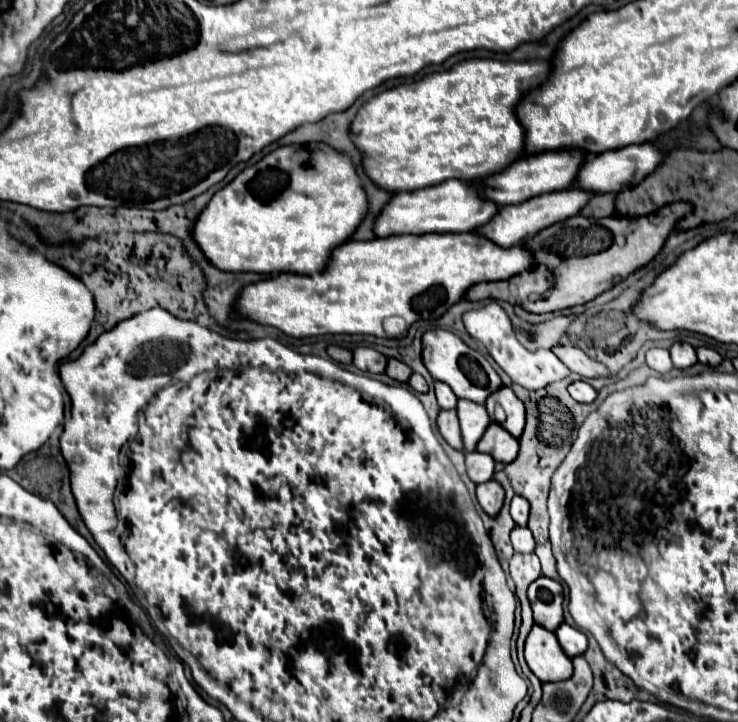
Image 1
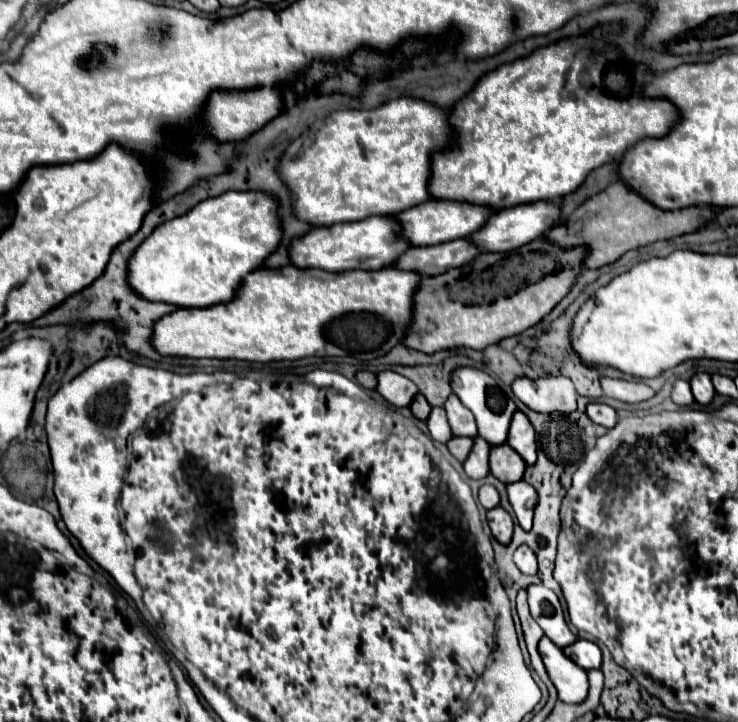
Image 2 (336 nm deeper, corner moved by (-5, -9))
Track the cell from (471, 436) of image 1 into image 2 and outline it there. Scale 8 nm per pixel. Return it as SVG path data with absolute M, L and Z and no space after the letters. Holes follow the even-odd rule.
M476 437L474 439L474 449L470 451L468 459L464 461L464 471L470 479L484 479L490 473L488 453L490 453L490 445L484 439Z

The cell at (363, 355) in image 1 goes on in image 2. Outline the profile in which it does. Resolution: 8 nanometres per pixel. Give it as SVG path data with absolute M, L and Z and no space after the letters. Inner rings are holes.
M388 369L378 373L376 391L394 407L408 407L418 393L416 385L410 379L402 377L394 371L388 371Z

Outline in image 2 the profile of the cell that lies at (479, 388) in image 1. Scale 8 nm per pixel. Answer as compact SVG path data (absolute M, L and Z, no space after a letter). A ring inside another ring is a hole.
M460 367L460 369L456 369L452 373L452 389L458 395L458 399L474 413L476 423L478 423L478 435L482 439L486 439L492 447L506 443L510 419L512 419L512 415L516 411L516 405L508 397L508 393L504 391L504 387L494 377L490 377L488 373L484 373L480 369Z

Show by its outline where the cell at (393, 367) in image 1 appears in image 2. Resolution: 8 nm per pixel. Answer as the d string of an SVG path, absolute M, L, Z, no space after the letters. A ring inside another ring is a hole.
M416 395L416 399L412 401L410 409L412 409L412 415L414 415L416 419L420 419L420 421L426 421L428 415L430 415L430 411L432 411L432 407L428 405L428 401L426 401L422 395Z

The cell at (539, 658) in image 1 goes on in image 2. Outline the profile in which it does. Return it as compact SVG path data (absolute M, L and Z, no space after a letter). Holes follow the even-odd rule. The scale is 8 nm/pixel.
M548 637L540 639L540 655L548 669L548 675L558 689L558 697L564 703L582 703L588 695L588 677L582 667L572 663L560 647L556 647Z

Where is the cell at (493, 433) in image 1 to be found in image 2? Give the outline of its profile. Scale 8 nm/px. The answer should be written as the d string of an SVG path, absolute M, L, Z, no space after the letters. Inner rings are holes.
M496 445L490 449L490 473L502 483L516 483L522 479L526 463L512 451L510 445Z

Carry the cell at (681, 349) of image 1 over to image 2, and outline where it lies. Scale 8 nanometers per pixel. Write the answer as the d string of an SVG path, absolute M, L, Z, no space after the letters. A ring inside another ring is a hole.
M698 373L698 375L692 377L690 385L692 385L694 399L696 399L700 405L710 405L710 403L712 403L716 391L714 391L714 387L712 387L710 375L706 375L706 373Z

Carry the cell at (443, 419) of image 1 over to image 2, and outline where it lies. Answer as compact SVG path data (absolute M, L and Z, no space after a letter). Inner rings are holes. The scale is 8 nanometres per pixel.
M452 437L452 439L448 441L450 453L452 453L460 463L466 461L468 453L472 451L472 445L474 445L474 439L472 439L472 437Z

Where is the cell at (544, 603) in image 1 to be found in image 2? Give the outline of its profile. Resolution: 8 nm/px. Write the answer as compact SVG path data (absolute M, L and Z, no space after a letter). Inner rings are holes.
M530 585L526 591L528 591L530 615L544 629L544 635L550 637L562 649L572 645L576 637L566 625L564 611L560 607L556 593L544 585Z

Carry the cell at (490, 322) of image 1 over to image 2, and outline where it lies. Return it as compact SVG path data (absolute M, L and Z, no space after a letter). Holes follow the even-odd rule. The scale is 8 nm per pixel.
M516 379L514 395L536 413L572 413L576 411L576 391L570 379Z

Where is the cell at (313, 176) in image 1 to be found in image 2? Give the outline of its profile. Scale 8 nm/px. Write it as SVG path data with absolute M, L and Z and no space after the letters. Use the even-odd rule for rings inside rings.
M228 191L220 197L198 203L186 215L160 223L128 259L128 285L146 301L170 303L180 309L226 303L236 293L244 275L258 269L262 261L278 247L280 237L282 231L276 219L274 197L260 191Z

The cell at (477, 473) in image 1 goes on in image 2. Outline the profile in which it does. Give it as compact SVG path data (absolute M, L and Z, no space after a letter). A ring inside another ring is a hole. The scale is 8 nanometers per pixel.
M482 485L482 487L480 487L480 493L478 493L478 499L480 499L480 503L482 503L486 509L494 509L494 507L498 507L498 503L500 503L498 491L496 491L492 485Z

